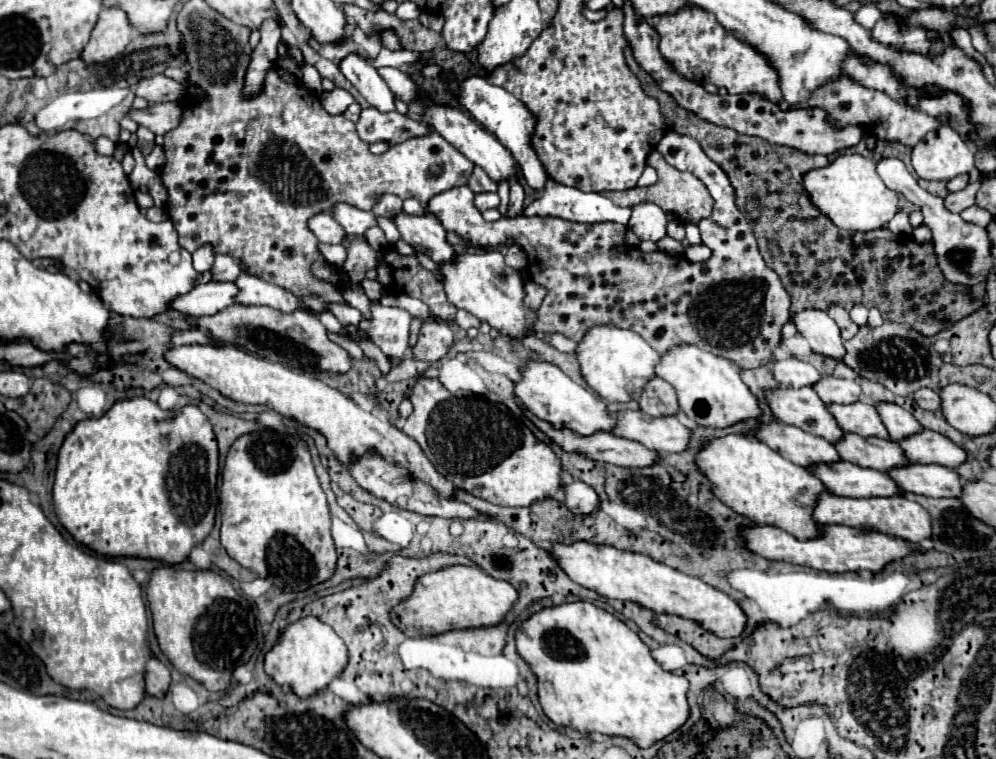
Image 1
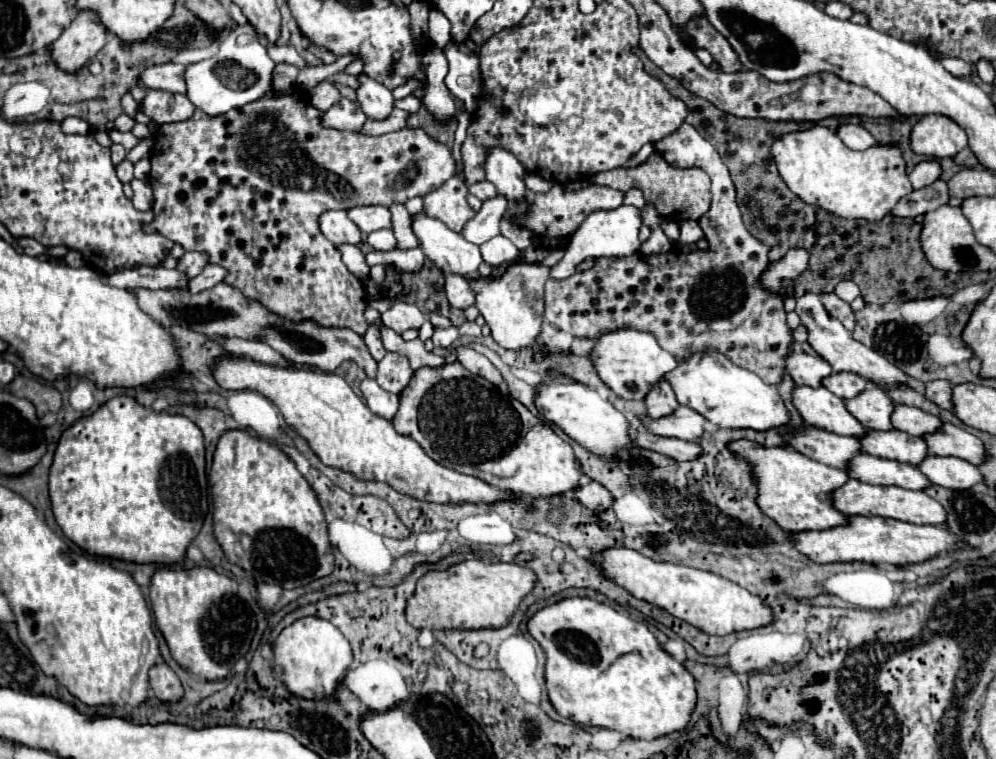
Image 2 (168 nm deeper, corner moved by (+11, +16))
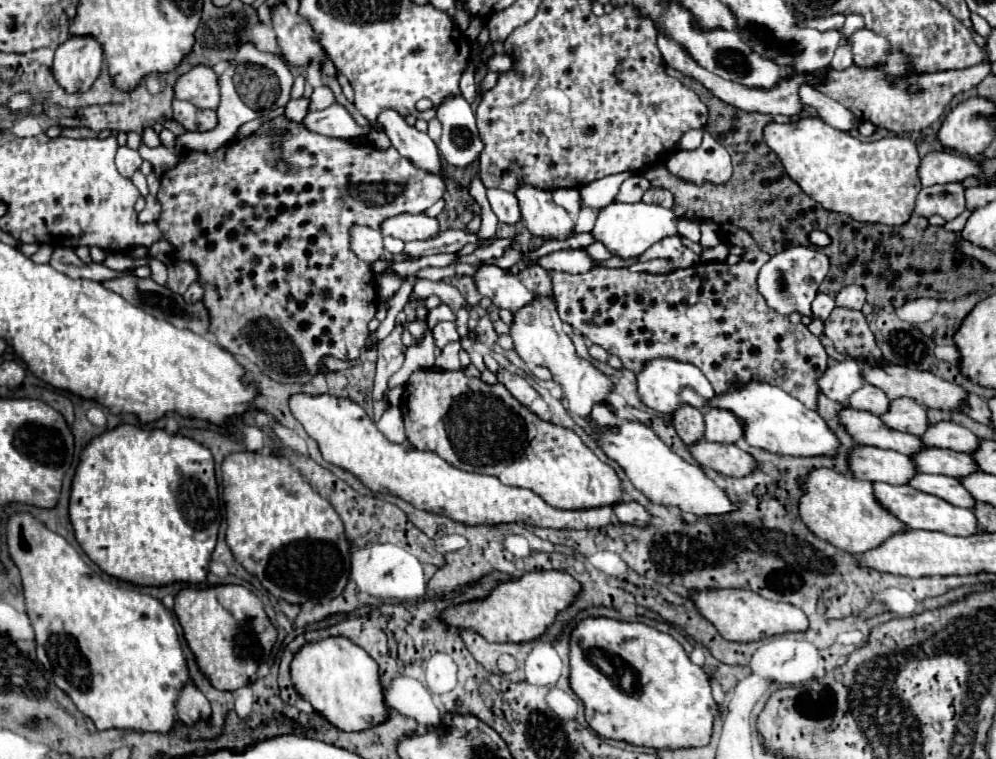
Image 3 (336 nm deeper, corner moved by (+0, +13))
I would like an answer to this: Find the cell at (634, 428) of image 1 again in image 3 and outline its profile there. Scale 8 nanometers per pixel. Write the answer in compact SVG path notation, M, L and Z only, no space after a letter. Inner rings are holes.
M707 409L705 411L705 441L717 443L735 443L745 435L745 425L731 411L725 409Z

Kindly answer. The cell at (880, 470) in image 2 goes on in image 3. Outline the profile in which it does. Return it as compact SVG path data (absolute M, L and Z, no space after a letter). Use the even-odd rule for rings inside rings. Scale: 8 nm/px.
M919 473L909 481L911 487L923 491L923 493L931 493L937 495L941 499L945 499L947 503L955 505L955 507L967 507L973 509L975 507L975 499L973 495L969 495L969 491L961 485L959 479L955 477L947 477L947 475L927 475L927 473Z

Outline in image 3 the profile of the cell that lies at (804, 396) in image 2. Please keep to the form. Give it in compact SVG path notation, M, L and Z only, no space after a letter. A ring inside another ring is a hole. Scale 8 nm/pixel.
M847 407L839 413L839 417L859 445L875 445L875 447L893 449L905 455L915 455L917 451L923 451L927 447L921 437L891 429L873 413Z

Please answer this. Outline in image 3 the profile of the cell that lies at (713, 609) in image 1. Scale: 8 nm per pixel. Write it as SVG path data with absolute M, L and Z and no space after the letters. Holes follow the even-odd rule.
M709 589L709 591L699 591L689 599L695 603L701 615L709 619L717 627L717 631L721 631L721 635L729 641L739 641L739 643L761 641L765 637L773 637L781 633L801 633L801 631L807 631L809 627L809 619L801 609L793 607L791 603L775 603L775 601L763 599L753 591Z

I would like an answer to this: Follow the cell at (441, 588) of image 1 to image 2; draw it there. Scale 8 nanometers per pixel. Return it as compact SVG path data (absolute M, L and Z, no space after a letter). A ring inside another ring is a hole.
M464 560L446 570L428 570L414 596L406 604L406 620L414 628L500 628L504 626L522 598L534 586L534 572L518 564Z

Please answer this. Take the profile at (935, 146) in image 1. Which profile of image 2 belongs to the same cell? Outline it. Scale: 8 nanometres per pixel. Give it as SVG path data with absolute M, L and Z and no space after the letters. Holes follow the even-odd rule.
M922 116L910 134L910 148L926 158L952 158L966 148L966 132L948 116Z

